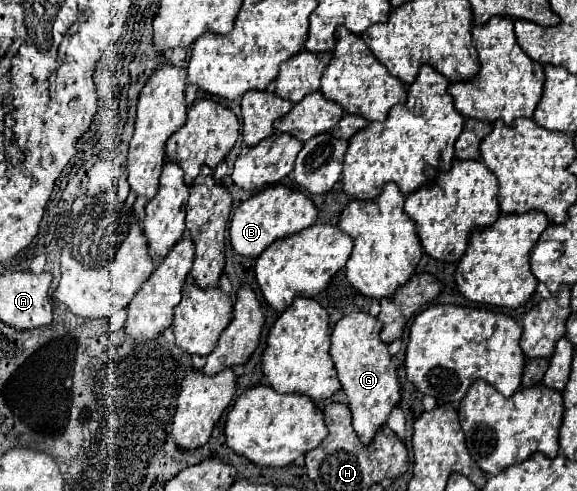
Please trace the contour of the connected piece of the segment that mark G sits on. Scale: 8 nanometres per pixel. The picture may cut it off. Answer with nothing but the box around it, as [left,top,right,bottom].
[331,313,401,445]

